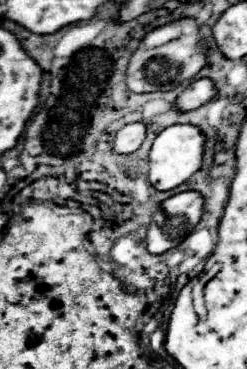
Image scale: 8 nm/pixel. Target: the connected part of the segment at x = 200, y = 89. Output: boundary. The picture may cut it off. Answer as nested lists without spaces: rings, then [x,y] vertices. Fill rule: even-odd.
[[[201,78],[201,80],[191,82],[191,84],[179,94],[175,106],[177,106],[179,110],[183,110],[183,112],[195,110],[195,108],[203,106],[205,102],[209,102],[215,94],[217,94],[217,88],[215,88],[213,80]]]

